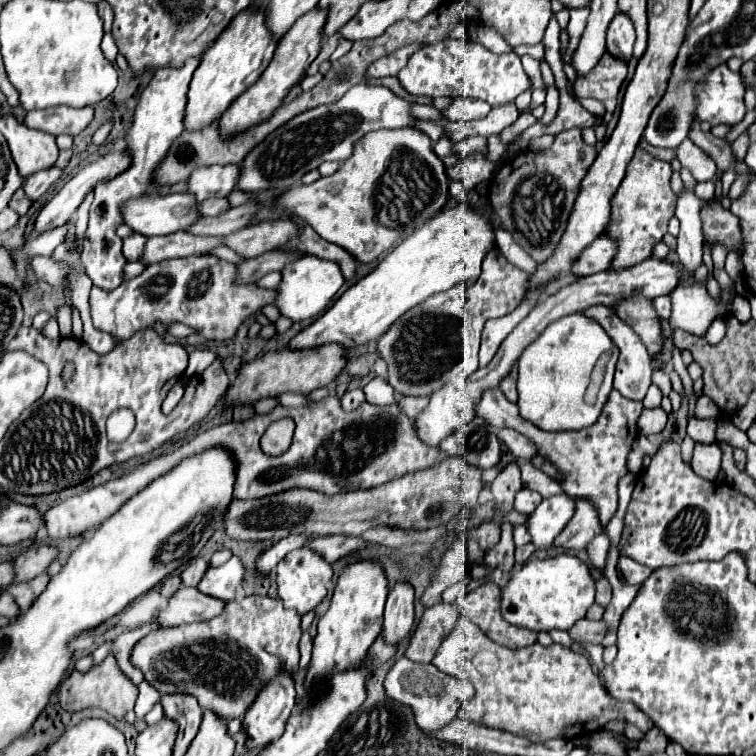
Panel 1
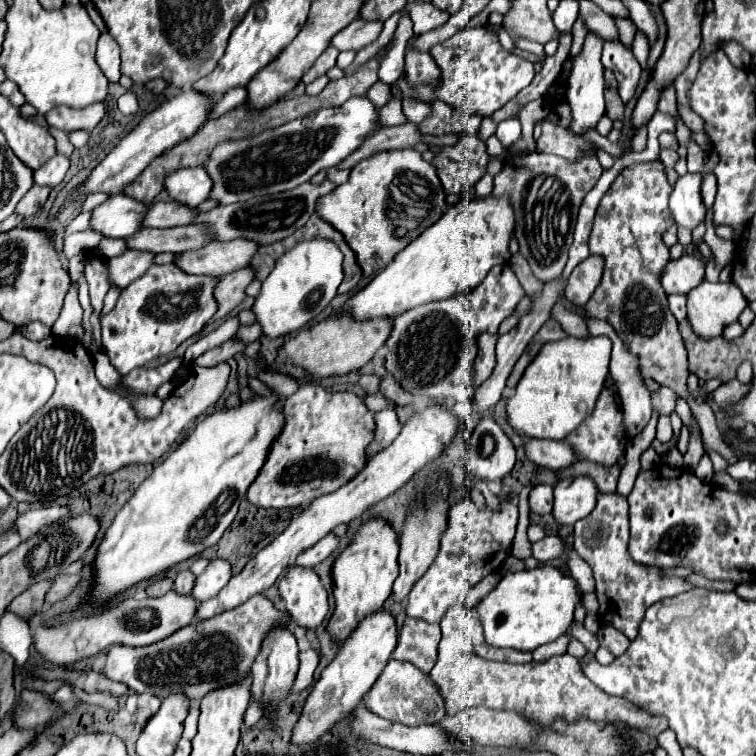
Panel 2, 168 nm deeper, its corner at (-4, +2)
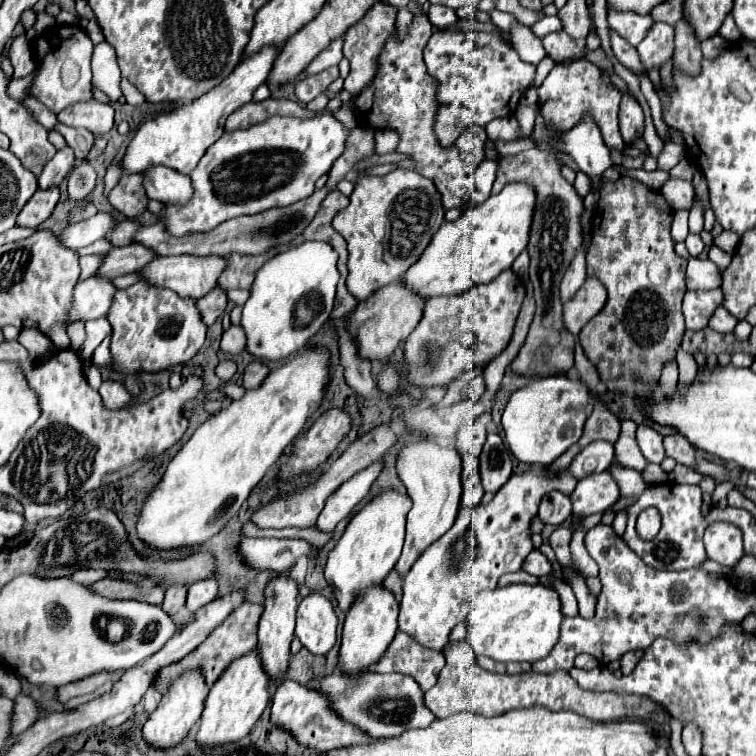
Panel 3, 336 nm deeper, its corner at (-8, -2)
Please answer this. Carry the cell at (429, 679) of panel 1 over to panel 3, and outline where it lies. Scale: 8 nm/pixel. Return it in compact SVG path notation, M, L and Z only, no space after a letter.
M334 670L328 678L318 678L314 688L328 694L332 708L352 724L358 724L364 732L382 738L382 736L400 736L412 728L430 726L436 716L424 704L424 692L412 676L406 674L360 674L360 676L344 676Z

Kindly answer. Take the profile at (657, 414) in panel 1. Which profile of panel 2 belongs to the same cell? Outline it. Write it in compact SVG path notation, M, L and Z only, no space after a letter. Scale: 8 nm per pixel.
M660 416L658 430L656 430L656 438L660 442L670 442L672 440L672 426L670 426L670 418L668 416Z

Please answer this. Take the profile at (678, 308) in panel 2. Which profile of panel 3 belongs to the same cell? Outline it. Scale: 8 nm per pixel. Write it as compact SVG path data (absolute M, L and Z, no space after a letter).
M722 288L686 292L682 300L682 314L686 318L686 328L688 330L704 328L708 324L708 316L712 316L714 308L722 304L722 300L724 300Z

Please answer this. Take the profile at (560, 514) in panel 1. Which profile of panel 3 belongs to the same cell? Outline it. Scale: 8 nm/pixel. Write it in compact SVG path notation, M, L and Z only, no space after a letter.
M600 472L594 476L586 476L578 480L576 488L570 494L572 500L572 516L586 518L596 512L604 512L614 502L618 502L620 492L618 484L614 484L608 472Z

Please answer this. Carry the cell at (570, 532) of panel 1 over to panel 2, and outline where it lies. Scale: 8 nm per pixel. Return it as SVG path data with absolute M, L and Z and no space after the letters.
M546 536L540 542L532 544L532 558L536 562L552 562L554 558L564 554L564 542L558 536Z

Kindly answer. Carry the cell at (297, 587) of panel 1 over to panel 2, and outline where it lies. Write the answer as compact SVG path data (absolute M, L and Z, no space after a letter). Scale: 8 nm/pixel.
M294 566L282 580L280 580L280 596L286 602L286 610L292 616L292 622L306 628L316 630L328 616L330 604L328 604L328 592L320 584L320 578L312 568L298 568Z

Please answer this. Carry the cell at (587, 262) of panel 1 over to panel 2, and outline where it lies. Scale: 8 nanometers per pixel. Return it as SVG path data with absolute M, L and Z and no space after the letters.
M588 256L584 262L580 262L568 278L566 300L578 308L586 306L596 286L600 284L602 268L604 268L604 260L600 256Z

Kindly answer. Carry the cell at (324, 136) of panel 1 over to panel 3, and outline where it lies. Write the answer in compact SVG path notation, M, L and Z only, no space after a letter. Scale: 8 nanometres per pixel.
M324 112L324 116L316 116L310 120L290 120L282 116L274 116L262 124L256 124L246 130L236 132L224 132L200 158L194 172L190 172L192 184L194 184L194 196L184 206L166 206L162 220L170 224L170 232L174 232L176 222L176 234L182 236L186 232L208 232L216 228L216 224L242 216L242 214L254 214L262 212L266 208L274 206L286 206L294 204L314 192L314 184L320 176L328 174L332 164L344 154L348 136L352 134L350 128L346 128L334 114Z

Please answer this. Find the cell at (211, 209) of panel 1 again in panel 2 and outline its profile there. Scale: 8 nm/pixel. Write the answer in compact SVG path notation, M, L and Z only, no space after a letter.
M156 202L156 204L148 206L142 226L146 226L146 228L174 228L174 226L190 224L194 220L194 216L196 216L196 212L182 204Z

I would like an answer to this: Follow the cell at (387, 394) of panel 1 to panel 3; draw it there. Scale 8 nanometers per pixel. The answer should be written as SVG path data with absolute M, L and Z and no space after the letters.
M378 460L374 464L370 464L368 468L356 472L350 480L346 480L336 492L330 494L330 498L326 500L326 506L322 510L322 514L318 516L316 526L324 532L330 532L336 528L336 524L346 518L350 514L350 510L368 494L372 482L380 476L384 468L384 462Z

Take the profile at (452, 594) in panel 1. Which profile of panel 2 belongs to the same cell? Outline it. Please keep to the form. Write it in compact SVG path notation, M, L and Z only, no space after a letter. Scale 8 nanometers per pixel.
M460 604L452 606L440 622L442 640L438 646L438 662L430 672L430 680L438 686L440 696L444 698L446 714L456 714L470 706L486 706L496 710L514 710L538 720L542 726L550 724L556 716L564 716L566 720L586 716L594 722L620 722L650 736L658 736L668 728L664 716L654 716L628 700L608 696L596 688L590 680L586 680L580 660L570 654L554 656L542 664L508 664L478 658L472 652L470 640L466 638L466 632L472 624L476 624L476 616L464 610Z

